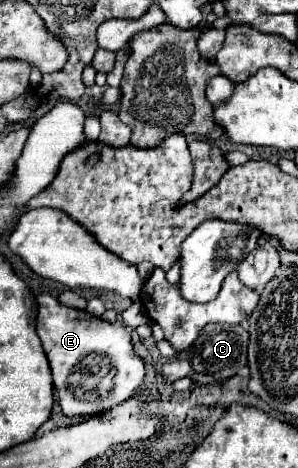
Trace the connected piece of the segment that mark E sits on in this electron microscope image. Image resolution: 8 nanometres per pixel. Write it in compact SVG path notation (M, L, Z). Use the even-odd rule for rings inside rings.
M49 293L37 297L37 333L43 341L61 411L81 421L127 401L145 379L145 363L133 351L131 335L121 321L107 323L87 311L61 305Z

